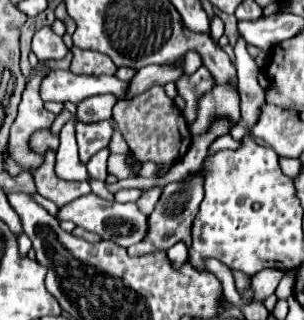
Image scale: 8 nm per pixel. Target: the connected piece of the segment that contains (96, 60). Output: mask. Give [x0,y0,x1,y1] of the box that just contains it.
[70,48,116,74]

